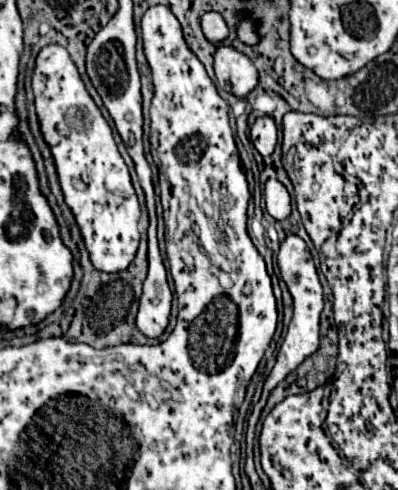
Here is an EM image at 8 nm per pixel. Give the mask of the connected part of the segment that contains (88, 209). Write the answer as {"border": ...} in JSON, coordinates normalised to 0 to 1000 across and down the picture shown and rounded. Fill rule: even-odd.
{"border":[[[123,90],[123,94],[103,98],[103,106],[93,110],[93,122],[88,122],[88,139],[83,139],[78,180],[83,180],[83,196],[88,196],[88,224],[93,224],[108,286],[128,302],[148,376],[158,388],[158,404],[193,449],[193,461],[204,469],[229,539],[249,555],[314,551],[322,547],[324,535],[339,527],[349,502],[354,427],[344,396],[329,376],[319,335],[309,331],[309,322],[294,306],[294,294],[284,286],[279,257],[269,253],[254,224],[244,220],[234,200],[224,196],[224,188],[214,184],[209,163],[193,147],[193,135],[183,131],[183,122],[173,118],[173,106],[158,94]],[[204,347],[224,347],[224,363],[214,363],[204,355]]]}

